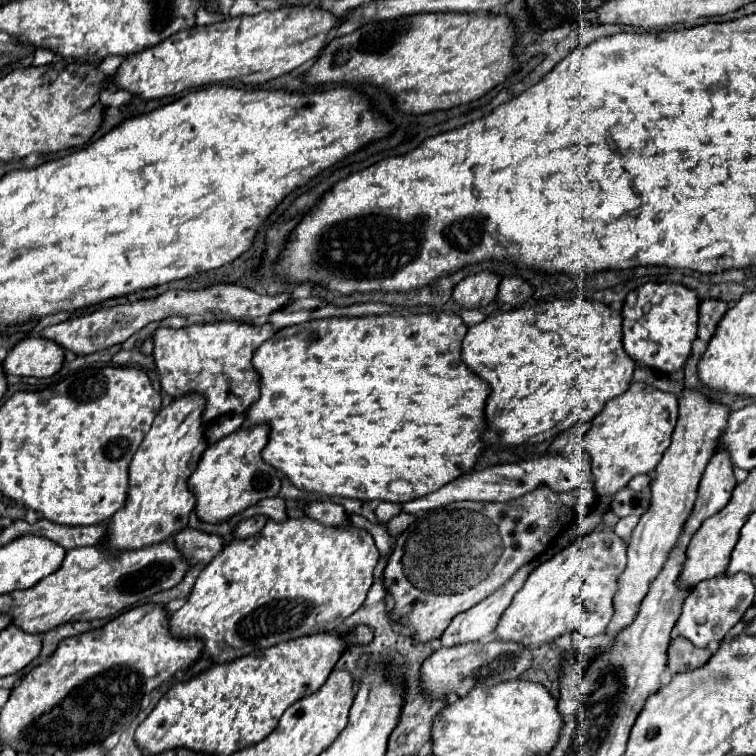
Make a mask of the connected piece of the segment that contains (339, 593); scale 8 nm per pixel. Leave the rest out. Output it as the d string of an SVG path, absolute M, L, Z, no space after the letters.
M310 516L288 518L284 522L268 520L260 534L248 540L232 540L200 572L188 602L170 616L170 628L182 638L204 638L204 648L214 662L232 662L254 648L270 648L298 636L330 632L354 614L366 600L374 582L374 566L380 552L374 538L354 524L332 528Z

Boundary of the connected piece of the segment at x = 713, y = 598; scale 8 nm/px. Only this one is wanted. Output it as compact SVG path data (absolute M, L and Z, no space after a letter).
M720 574L716 578L710 580L702 580L684 600L684 608L682 608L682 620L676 624L680 636L688 638L694 646L704 648L708 646L712 640L722 640L728 630L732 626L736 626L744 612L752 606L754 602L754 580L748 578L748 574Z

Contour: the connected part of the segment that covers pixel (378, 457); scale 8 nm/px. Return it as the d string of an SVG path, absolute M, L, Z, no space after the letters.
M438 312L438 314L380 314L380 316L360 316L360 318L322 318L312 320L304 324L296 324L290 328L278 330L268 342L264 342L262 348L254 354L254 368L260 374L260 390L262 396L258 402L254 402L246 418L248 422L270 424L270 440L268 446L262 452L262 458L272 464L276 470L284 472L292 484L300 490L308 492L320 492L328 496L344 496L344 498L356 498L362 502L370 500L386 500L386 502L410 502L416 496L426 496L444 484L460 478L468 470L474 468L478 462L482 450L486 448L482 434L486 432L486 414L484 404L490 394L490 386L478 378L474 372L464 368L462 360L462 338L466 334L468 326L464 326L460 314L456 312Z

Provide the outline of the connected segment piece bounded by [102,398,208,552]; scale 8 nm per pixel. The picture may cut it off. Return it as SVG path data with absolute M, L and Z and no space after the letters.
M176 398L166 408L162 408L162 412L156 416L154 426L150 428L150 432L146 434L144 442L140 444L138 452L134 454L130 462L128 500L126 500L126 506L112 516L108 524L110 534L106 542L102 542L104 548L108 548L110 552L144 548L150 544L164 542L170 536L174 536L178 530L188 526L190 512L194 510L194 504L196 504L196 498L192 498L192 490L188 486L188 478L192 476L202 454L208 448L208 440L204 434L204 420L200 418L202 412L204 412L204 398Z

